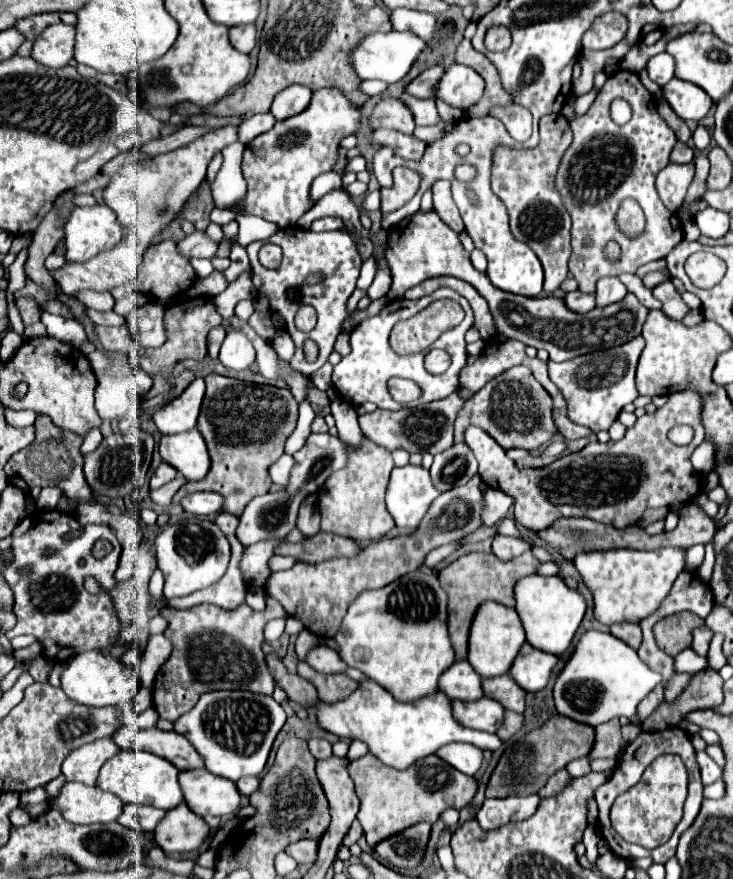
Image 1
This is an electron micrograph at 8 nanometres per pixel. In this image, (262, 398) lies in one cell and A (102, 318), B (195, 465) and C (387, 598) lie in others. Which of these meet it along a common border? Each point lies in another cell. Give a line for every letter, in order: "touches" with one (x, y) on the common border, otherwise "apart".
A: apart
B: touches (208, 455)
C: apart

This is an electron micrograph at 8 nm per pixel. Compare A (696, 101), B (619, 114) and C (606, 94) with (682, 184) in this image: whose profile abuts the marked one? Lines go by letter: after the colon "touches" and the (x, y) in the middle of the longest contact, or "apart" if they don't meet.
A: apart
B: apart
C: touches (658, 192)

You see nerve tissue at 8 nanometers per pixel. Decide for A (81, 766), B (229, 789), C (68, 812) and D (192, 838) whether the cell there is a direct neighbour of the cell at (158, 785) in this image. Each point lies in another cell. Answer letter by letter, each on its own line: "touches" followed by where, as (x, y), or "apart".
A: touches (104, 763)
B: touches (180, 786)
C: touches (109, 792)
D: touches (175, 807)

